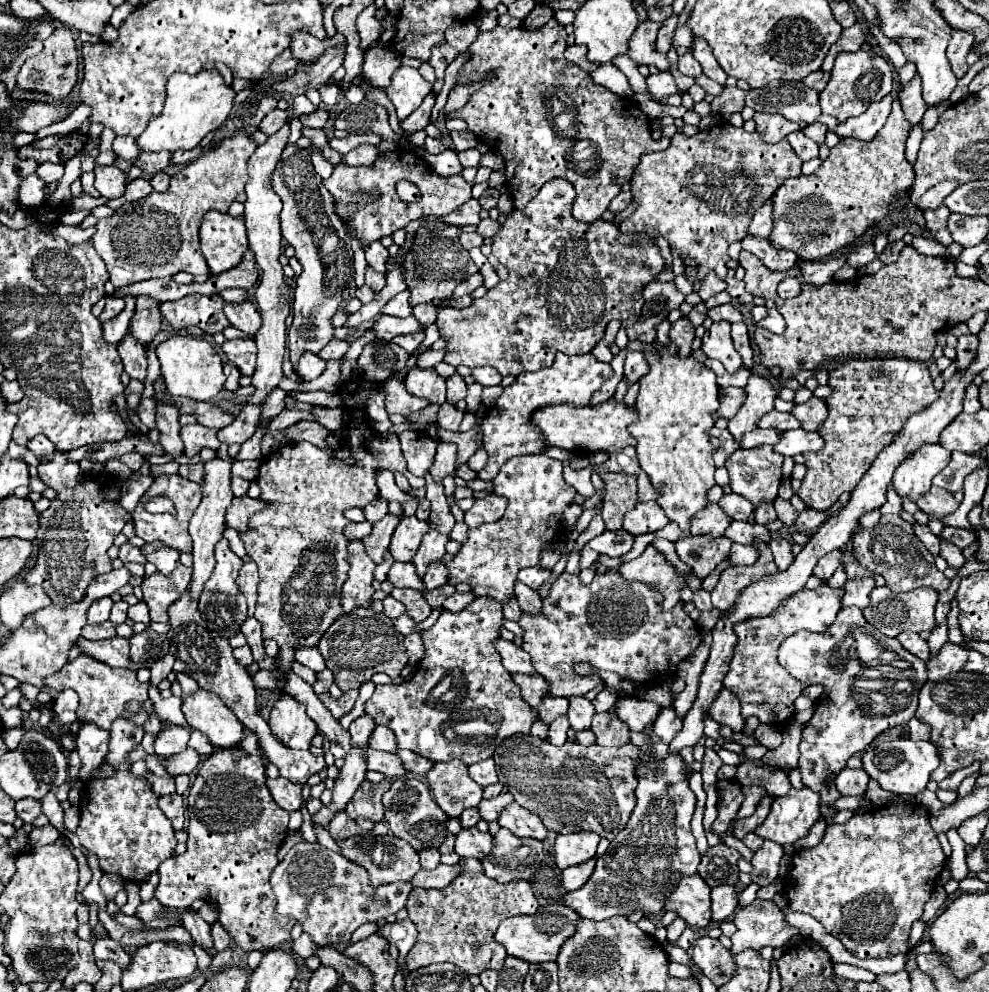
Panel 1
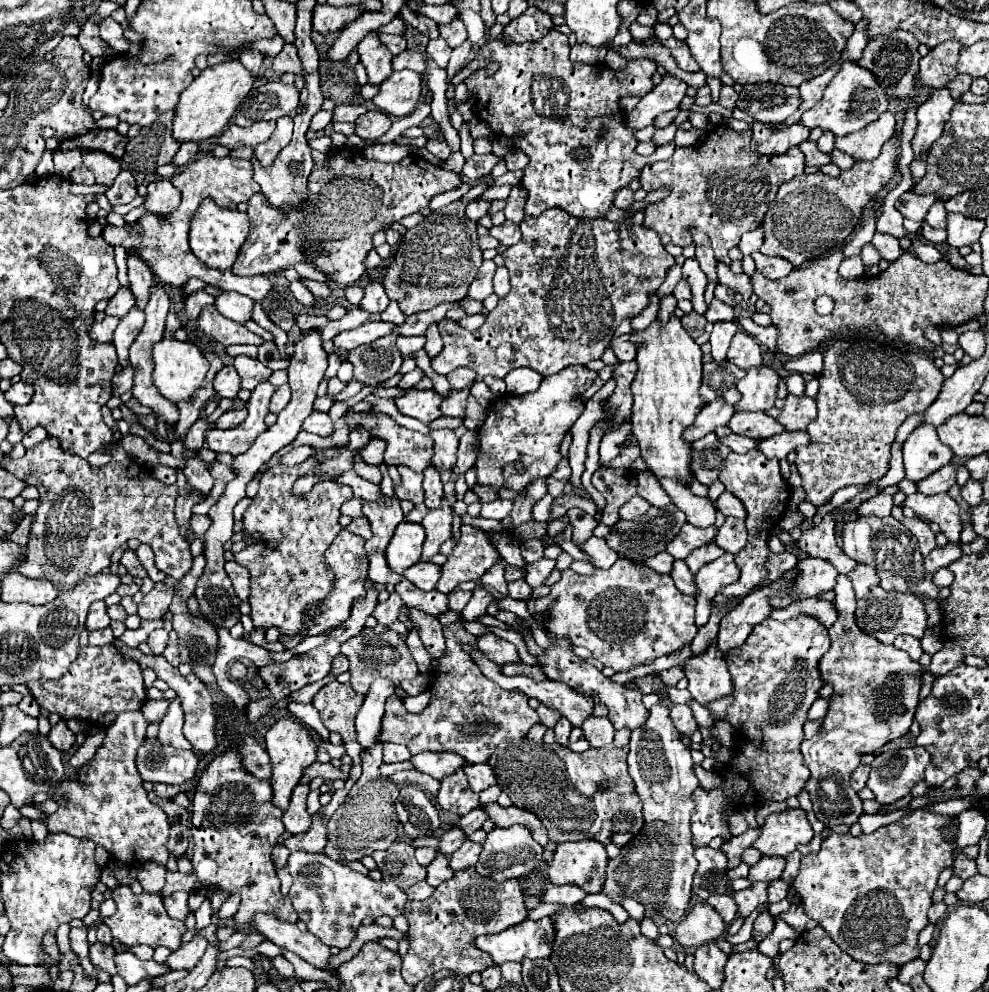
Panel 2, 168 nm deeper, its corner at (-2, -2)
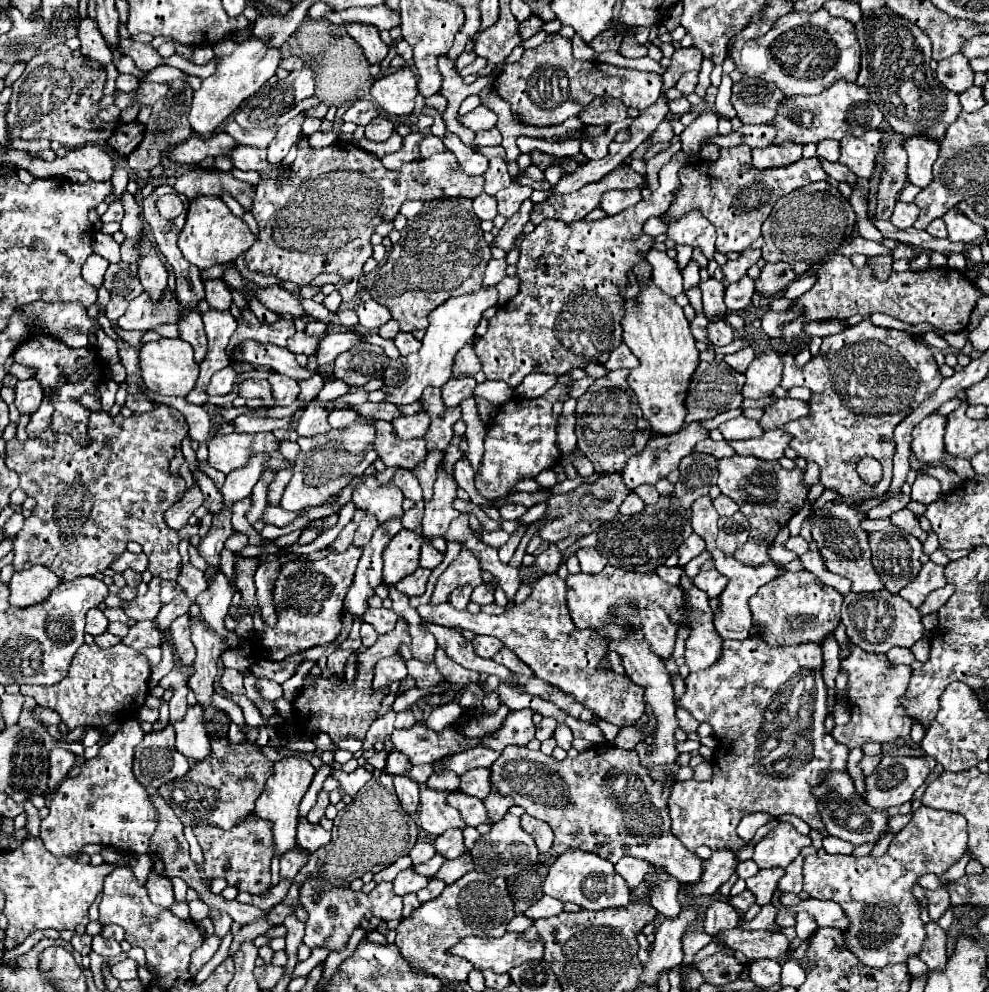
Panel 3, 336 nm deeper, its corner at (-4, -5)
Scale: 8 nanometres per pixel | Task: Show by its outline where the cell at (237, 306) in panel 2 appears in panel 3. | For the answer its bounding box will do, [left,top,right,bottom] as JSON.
[204,279,232,311]

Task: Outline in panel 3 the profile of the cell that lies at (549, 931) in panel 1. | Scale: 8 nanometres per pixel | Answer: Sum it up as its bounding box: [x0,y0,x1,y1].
[452,933,542,973]

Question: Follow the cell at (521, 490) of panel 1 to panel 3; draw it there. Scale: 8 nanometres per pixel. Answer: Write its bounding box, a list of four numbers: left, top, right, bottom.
[430,545,482,605]

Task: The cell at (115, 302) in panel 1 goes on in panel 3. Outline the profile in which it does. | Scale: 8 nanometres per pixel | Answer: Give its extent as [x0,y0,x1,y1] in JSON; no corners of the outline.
[104,263,142,321]

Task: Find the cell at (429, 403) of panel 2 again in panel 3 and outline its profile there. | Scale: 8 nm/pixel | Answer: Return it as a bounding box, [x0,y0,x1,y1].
[392,409,430,439]

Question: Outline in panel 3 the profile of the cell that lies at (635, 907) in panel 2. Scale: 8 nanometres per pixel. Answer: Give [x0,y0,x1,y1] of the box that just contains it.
[542,849,632,911]

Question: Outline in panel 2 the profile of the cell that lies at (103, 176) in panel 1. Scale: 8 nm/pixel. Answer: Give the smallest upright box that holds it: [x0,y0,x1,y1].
[82,150,122,186]

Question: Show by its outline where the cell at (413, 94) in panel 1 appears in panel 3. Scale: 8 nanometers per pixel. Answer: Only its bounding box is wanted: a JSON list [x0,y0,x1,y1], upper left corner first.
[370,67,418,117]

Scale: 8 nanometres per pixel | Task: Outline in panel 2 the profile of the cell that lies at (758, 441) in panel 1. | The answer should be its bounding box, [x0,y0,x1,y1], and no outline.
[720,434,758,454]

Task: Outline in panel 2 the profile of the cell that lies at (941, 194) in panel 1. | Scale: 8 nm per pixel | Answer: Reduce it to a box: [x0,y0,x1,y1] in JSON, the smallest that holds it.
[896,192,936,220]

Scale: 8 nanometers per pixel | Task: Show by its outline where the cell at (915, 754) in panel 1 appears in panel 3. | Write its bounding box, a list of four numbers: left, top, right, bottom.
[866,755,934,811]

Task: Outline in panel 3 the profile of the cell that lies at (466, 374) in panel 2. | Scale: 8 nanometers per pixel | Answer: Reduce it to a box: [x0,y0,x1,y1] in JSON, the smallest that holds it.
[452,339,480,375]

